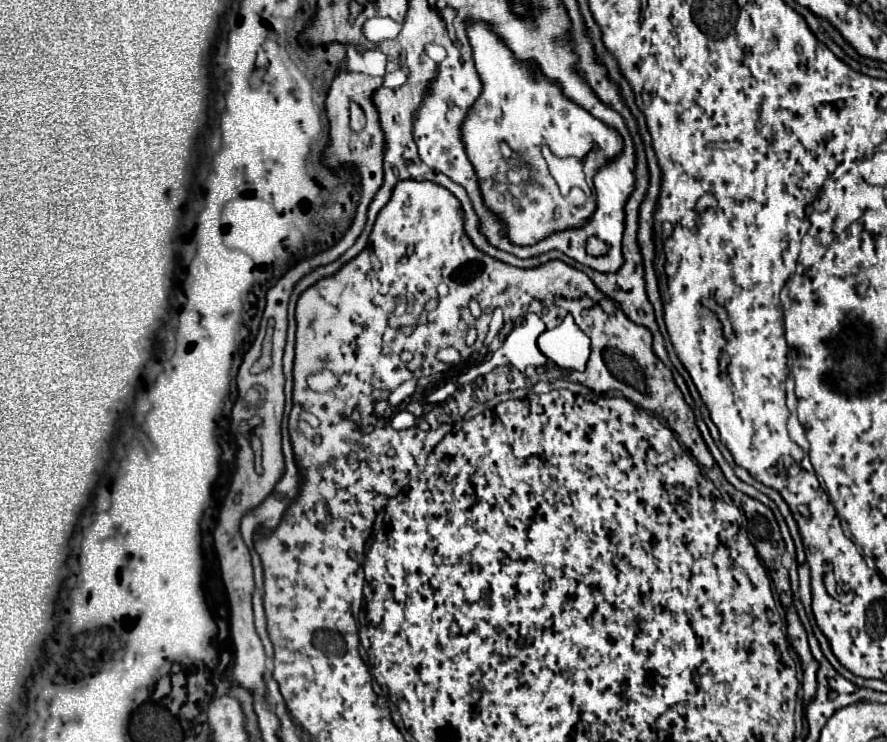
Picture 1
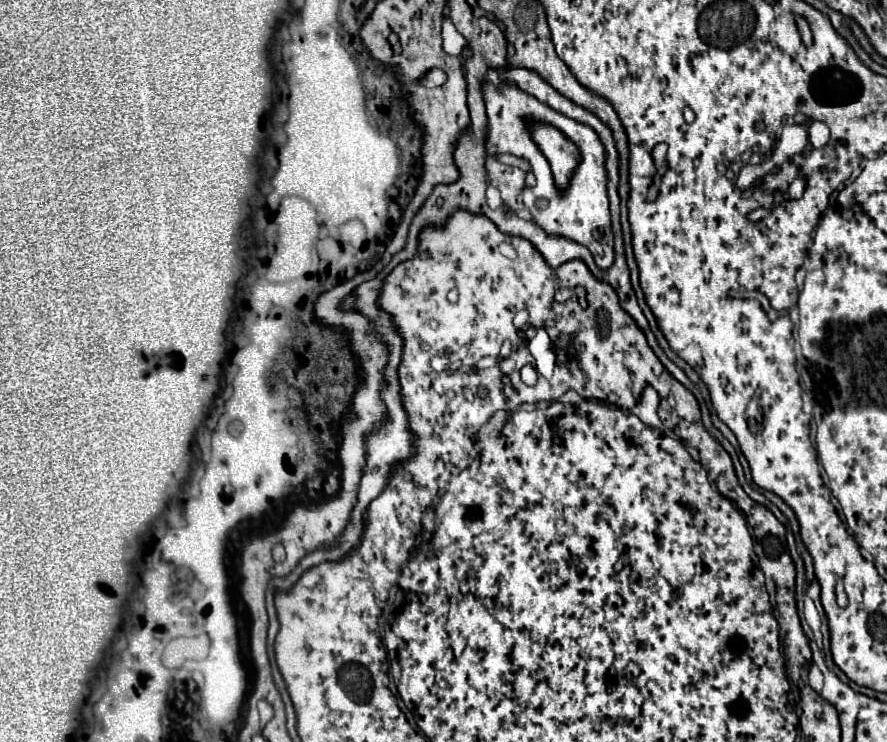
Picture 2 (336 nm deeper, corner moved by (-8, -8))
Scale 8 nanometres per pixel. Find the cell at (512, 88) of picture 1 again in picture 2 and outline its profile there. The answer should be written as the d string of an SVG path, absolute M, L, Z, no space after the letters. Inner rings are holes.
M530 121L530 135L546 161L550 163L556 187L560 191L568 189L570 179L580 163L580 151L574 141L570 141L560 129L548 123Z

